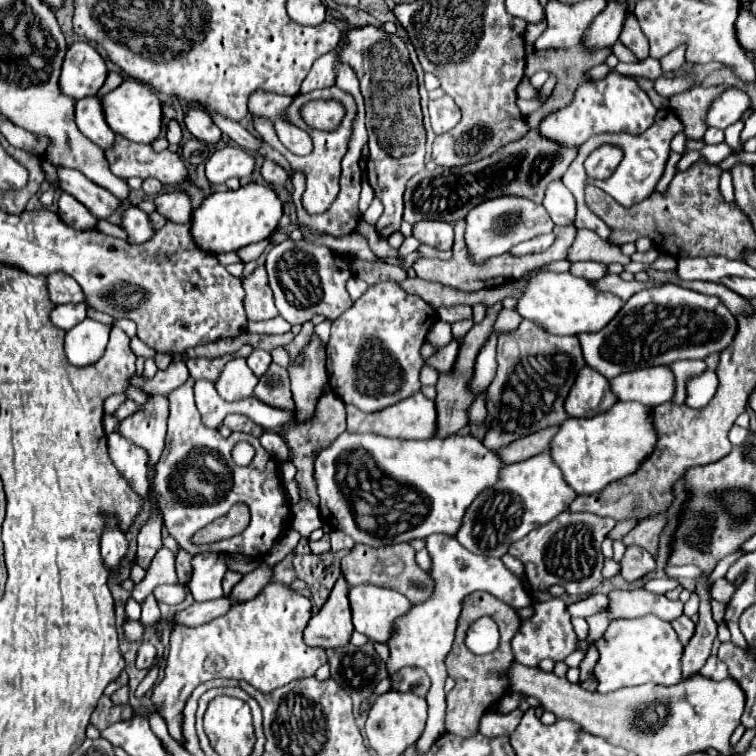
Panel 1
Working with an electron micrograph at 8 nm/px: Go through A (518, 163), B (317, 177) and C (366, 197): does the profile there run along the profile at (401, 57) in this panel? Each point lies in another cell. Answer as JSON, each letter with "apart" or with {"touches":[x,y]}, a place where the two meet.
{"A":{"touches":[405,190]},"B":{"touches":[318,89]},"C":{"touches":[370,185]}}

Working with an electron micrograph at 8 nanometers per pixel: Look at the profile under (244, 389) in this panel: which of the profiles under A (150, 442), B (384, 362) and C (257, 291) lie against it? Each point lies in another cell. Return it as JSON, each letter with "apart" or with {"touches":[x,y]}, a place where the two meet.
{"A":"apart","B":"apart","C":"apart"}

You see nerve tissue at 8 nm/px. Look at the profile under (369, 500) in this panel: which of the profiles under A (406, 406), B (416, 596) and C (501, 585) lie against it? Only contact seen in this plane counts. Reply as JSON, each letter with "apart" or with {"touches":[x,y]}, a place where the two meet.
{"A":{"touches":[387,436]},"B":{"touches":[382,545]},"C":{"touches":[441,533]}}

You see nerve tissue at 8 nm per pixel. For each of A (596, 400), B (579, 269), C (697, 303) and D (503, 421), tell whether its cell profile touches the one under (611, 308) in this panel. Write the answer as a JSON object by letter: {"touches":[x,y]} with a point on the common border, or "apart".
{"A":"apart","B":{"touches":[578,276]},"C":{"touches":[602,327]},"D":{"touches":[548,331]}}

